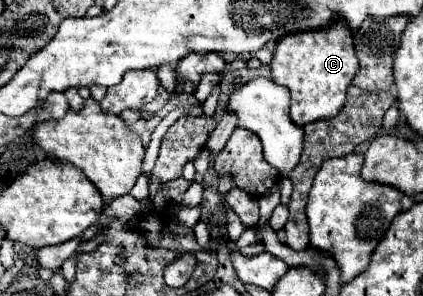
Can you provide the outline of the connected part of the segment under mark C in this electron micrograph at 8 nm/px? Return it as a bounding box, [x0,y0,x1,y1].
[270,21,358,127]

